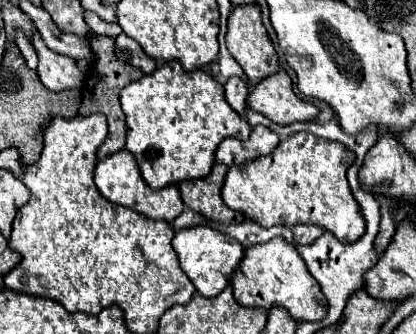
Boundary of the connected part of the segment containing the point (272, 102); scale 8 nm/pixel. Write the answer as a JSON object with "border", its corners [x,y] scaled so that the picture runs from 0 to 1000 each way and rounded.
{"border":[[[671,213],[613,254],[608,278],[594,296],[594,314],[671,374],[752,362],[767,344],[767,326],[757,314],[709,284],[700,231],[685,213]]]}

